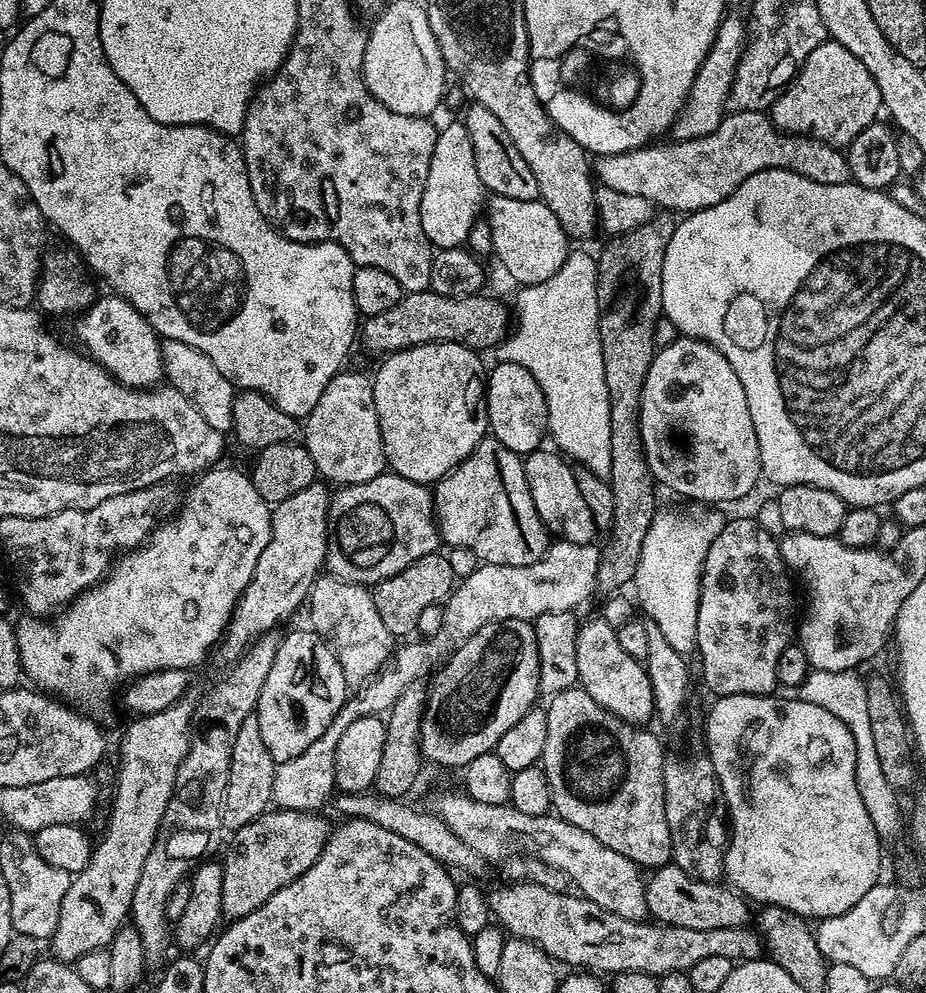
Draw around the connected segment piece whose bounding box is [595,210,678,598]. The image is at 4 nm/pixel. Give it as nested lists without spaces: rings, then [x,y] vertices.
[[[657,211],[646,226],[609,239],[604,253],[598,256],[602,361],[609,390],[610,464],[606,476],[614,494],[614,522],[607,537],[608,545],[599,549],[595,589],[604,598],[619,593],[635,581],[642,542],[646,542],[652,518],[658,512],[658,488],[648,469],[640,437],[640,399],[652,357],[658,351],[656,321],[662,316],[662,262],[677,223],[673,213]]]

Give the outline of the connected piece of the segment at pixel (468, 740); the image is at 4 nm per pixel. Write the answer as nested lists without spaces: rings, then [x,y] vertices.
[[[504,620],[482,626],[443,661],[440,669],[436,681],[428,688],[428,701],[420,723],[420,754],[427,763],[429,760],[444,768],[463,770],[478,754],[493,751],[498,738],[502,738],[522,714],[537,707],[540,696],[538,642],[535,627],[527,620]]]

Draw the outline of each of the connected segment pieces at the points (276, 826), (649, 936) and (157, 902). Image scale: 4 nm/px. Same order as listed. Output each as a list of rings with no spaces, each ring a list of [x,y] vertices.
[[[285,808],[263,812],[254,822],[235,829],[233,836],[236,837],[233,838],[224,860],[222,859],[224,873],[222,874],[221,913],[223,919],[228,922],[241,920],[246,914],[258,910],[258,906],[262,906],[262,902],[266,902],[266,898],[270,898],[278,890],[282,890],[282,886],[286,886],[290,882],[294,882],[294,878],[306,874],[306,870],[310,870],[310,866],[314,866],[314,862],[322,854],[328,841],[329,831],[330,824],[327,824],[320,814],[286,810]]]
[[[523,882],[524,884],[504,884],[493,892],[487,893],[488,907],[495,923],[509,937],[528,940],[542,949],[553,961],[561,965],[573,964],[576,970],[591,970],[596,974],[615,974],[618,972],[645,972],[647,976],[667,976],[669,972],[687,972],[702,958],[717,956],[733,962],[758,960],[762,956],[760,934],[751,927],[723,928],[722,930],[690,930],[686,926],[645,922],[644,920],[627,920],[610,910],[602,910],[585,896],[556,892],[541,884]]]
[[[223,823],[213,825],[209,830],[189,829],[182,824],[160,824],[159,834],[154,846],[146,856],[142,875],[134,890],[129,912],[131,925],[139,932],[142,940],[144,959],[147,963],[158,961],[164,954],[166,946],[170,944],[170,924],[166,922],[166,908],[176,886],[189,875],[191,868],[208,850],[212,840],[218,838],[223,831]]]

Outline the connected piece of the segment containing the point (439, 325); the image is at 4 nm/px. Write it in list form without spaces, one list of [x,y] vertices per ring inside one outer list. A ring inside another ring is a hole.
[[[431,290],[405,294],[383,314],[374,314],[363,321],[358,336],[372,352],[391,354],[419,344],[461,344],[473,350],[495,349],[504,343],[510,332],[508,312],[485,294],[466,298],[446,298]]]

